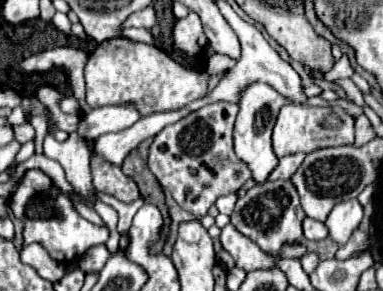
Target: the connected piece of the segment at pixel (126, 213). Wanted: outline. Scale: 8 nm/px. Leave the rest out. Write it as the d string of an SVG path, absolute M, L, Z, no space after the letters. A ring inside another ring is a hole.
M98 192L98 198L102 200L102 202L106 202L106 204L110 204L112 208L116 208L116 212L118 212L118 232L128 232L128 228L130 228L130 224L132 224L132 216L138 212L138 208L144 204L142 202L142 198L138 198L136 202L130 202L130 204L124 204L124 202L120 202L120 200L116 200L116 198L112 198L112 196L108 196L108 194L100 194Z

